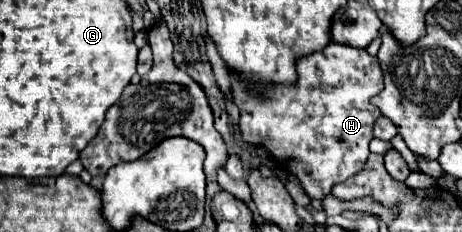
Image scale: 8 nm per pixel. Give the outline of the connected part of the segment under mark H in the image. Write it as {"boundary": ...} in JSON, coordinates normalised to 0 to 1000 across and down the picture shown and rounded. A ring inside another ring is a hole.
{"boundary":[[[712,185],[695,220],[643,254],[643,349],[630,366],[604,358],[565,358],[526,341],[517,315],[500,306],[500,418],[522,478],[517,556],[530,616],[565,625],[582,642],[604,694],[630,703],[621,711],[630,746],[639,746],[673,858],[695,866],[716,832],[725,789],[764,763],[790,720],[799,677],[799,608],[807,599],[807,530],[825,496],[816,461],[807,461],[803,418],[829,384],[825,289],[812,246],[803,246],[790,211],[764,211],[738,185]]]}

